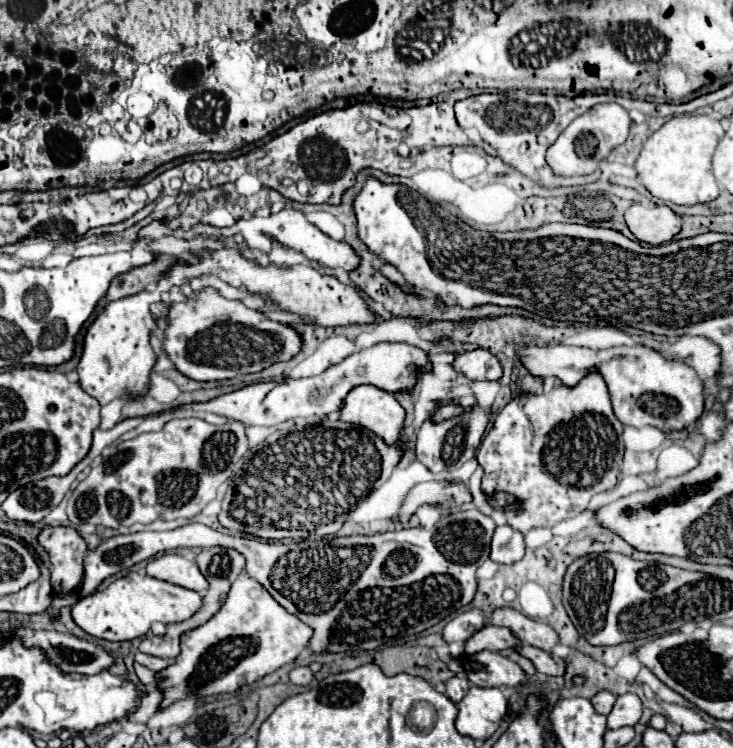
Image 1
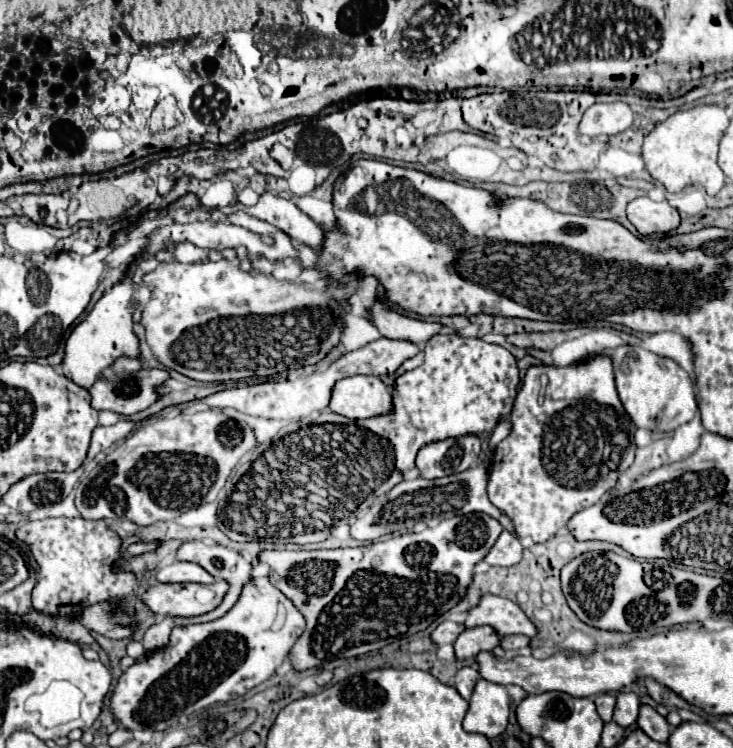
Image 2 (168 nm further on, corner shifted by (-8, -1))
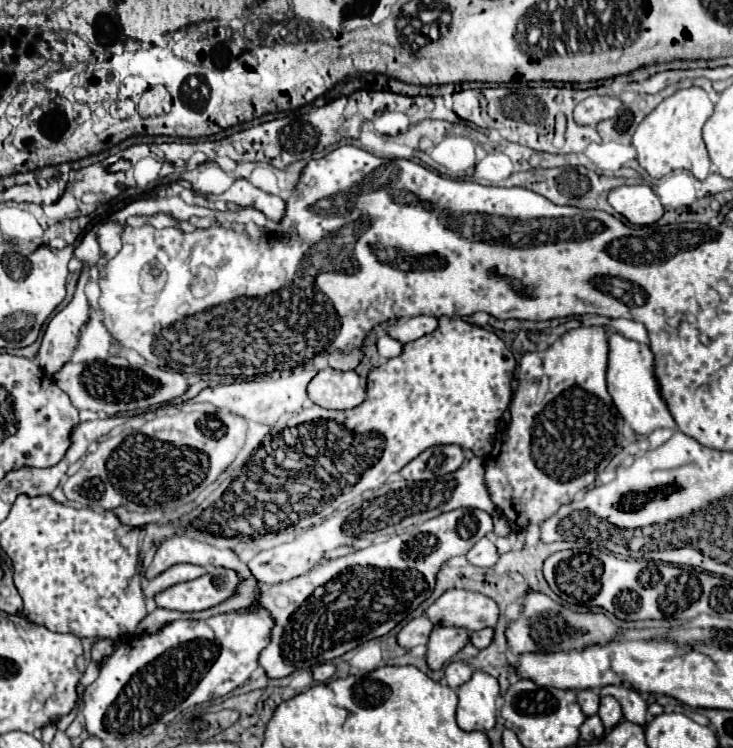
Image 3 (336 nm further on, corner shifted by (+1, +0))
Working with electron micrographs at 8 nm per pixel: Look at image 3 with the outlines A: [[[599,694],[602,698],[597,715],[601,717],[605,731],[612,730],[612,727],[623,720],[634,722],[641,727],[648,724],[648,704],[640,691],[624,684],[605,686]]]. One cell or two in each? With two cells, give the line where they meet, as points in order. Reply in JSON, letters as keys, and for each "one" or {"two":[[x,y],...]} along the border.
{"A":{"two":[[602,695],[609,694],[618,702],[624,719]]}}

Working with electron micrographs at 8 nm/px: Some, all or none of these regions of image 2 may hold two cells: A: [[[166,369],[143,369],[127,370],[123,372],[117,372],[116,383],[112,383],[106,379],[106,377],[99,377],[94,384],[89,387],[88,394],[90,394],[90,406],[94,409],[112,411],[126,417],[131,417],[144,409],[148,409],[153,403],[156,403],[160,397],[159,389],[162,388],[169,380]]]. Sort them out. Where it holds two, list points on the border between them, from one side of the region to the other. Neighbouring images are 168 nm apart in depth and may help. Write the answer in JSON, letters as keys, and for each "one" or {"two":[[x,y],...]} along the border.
{"A":"one"}

